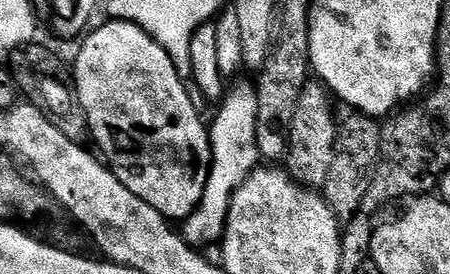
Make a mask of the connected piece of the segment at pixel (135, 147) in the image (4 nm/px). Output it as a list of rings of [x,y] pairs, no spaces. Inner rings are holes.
[[[108,20],[105,23],[105,26],[98,27],[96,31],[93,29],[83,39],[85,42],[81,44],[80,51],[76,54],[76,74],[74,70],[76,99],[86,112],[91,141],[96,141],[95,149],[106,159],[108,169],[114,172],[114,176],[118,176],[118,180],[122,180],[122,184],[126,184],[126,188],[130,188],[130,192],[134,192],[134,196],[146,200],[146,204],[150,204],[150,208],[154,208],[169,220],[183,220],[196,211],[206,192],[208,171],[212,169],[212,140],[209,127],[200,119],[200,114],[196,111],[197,99],[195,97],[192,99],[188,95],[188,90],[184,87],[185,79],[178,72],[178,68],[174,68],[174,60],[170,60],[166,48],[162,48],[162,44],[158,44],[158,40],[154,40],[146,31],[134,24],[115,20]]]

